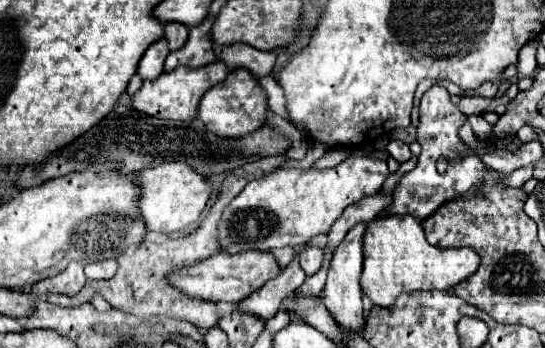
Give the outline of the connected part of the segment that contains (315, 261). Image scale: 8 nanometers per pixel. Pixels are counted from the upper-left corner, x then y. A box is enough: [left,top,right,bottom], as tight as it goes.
[300,247,322,275]

